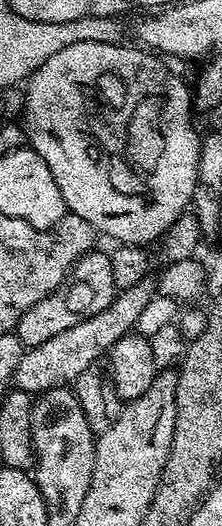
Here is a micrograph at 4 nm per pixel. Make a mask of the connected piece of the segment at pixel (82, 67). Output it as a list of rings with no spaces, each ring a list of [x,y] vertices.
[[[84,41],[71,43],[71,47],[63,47],[63,51],[55,51],[55,55],[51,55],[51,59],[43,63],[43,67],[30,73],[27,78],[27,84],[23,89],[25,94],[23,128],[27,134],[28,148],[35,150],[43,159],[43,163],[51,167],[51,175],[55,175],[55,187],[59,187],[59,195],[63,195],[63,203],[68,212],[79,215],[79,219],[87,219],[87,223],[91,223],[98,234],[105,236],[106,233],[107,236],[114,237],[114,242],[145,247],[150,244],[148,241],[156,242],[164,237],[172,224],[190,208],[199,175],[202,134],[197,133],[196,127],[193,126],[195,106],[190,86],[188,84],[185,86],[179,78],[173,77],[172,71],[164,65],[166,62],[156,52],[144,47],[132,49],[125,44]]]

